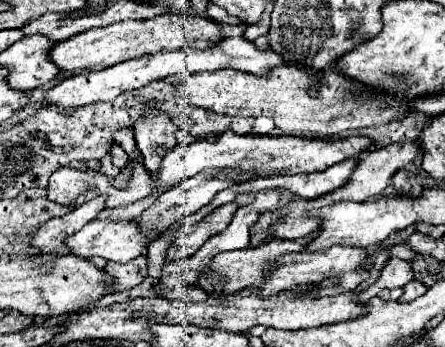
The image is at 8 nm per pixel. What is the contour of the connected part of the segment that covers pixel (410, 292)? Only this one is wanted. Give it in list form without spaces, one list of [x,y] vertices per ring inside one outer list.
[[[410,280],[410,282],[404,286],[404,294],[400,296],[400,300],[402,300],[402,302],[410,302],[410,300],[422,296],[426,290],[428,290],[428,288],[426,288],[422,282],[418,282],[418,280]]]

